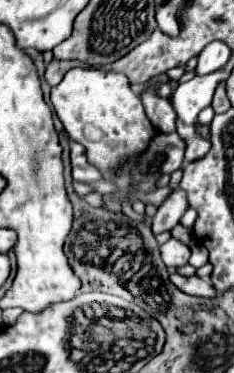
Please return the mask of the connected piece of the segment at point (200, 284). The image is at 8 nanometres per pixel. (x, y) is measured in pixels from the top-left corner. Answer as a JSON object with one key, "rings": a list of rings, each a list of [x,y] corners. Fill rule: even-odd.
{"rings":[[[173,273],[171,283],[177,285],[183,293],[189,293],[189,295],[195,295],[195,297],[215,297],[215,293],[217,293],[215,287],[209,281],[197,277],[197,275],[183,277],[179,273]]]}

